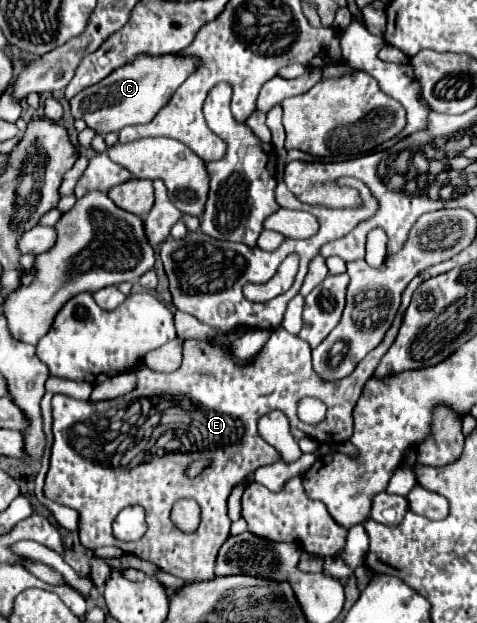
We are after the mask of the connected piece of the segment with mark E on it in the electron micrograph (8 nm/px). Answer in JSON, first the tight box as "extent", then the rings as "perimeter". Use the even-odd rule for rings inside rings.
{"extent":[43,318,401,582],"perimeter":[[[395,318],[395,322],[391,324],[391,328],[387,330],[387,336],[383,338],[383,344],[379,344],[379,348],[371,350],[371,352],[355,366],[355,370],[351,372],[351,376],[345,376],[345,378],[335,380],[335,382],[325,382],[325,380],[319,380],[319,376],[315,376],[315,370],[311,368],[311,348],[309,348],[309,344],[307,344],[305,340],[301,340],[299,336],[293,336],[293,334],[285,332],[283,328],[277,328],[277,330],[273,330],[271,340],[269,340],[269,342],[261,348],[261,352],[253,358],[253,362],[249,362],[249,364],[245,364],[245,366],[237,364],[235,358],[231,356],[231,352],[225,350],[225,348],[221,348],[219,344],[201,342],[201,340],[187,340],[187,342],[183,344],[183,364],[181,364],[181,368],[179,368],[177,372],[173,372],[173,374],[159,374],[159,372],[151,372],[145,364],[139,364],[139,368],[135,368],[135,374],[137,374],[137,388],[135,388],[131,394],[127,394],[127,396],[121,396],[121,398],[115,398],[115,400],[105,400],[105,402],[97,402],[97,404],[95,404],[95,402],[91,402],[91,400],[81,402],[81,400],[73,400],[73,398],[69,398],[69,396],[57,394],[57,396],[53,396],[51,401],[53,417],[52,432],[53,436],[55,436],[55,442],[53,442],[51,448],[49,472],[47,472],[47,478],[45,478],[45,490],[43,490],[43,492],[45,492],[45,496],[47,496],[49,500],[59,502],[59,504],[69,506],[69,508],[75,508],[75,510],[79,512],[79,522],[81,522],[79,538],[81,538],[81,544],[83,544],[83,546],[87,546],[87,548],[91,548],[91,550],[95,550],[95,548],[99,548],[99,546],[117,546],[117,548],[121,548],[125,554],[129,552],[129,554],[133,554],[133,556],[137,556],[137,558],[149,560],[149,562],[157,564],[161,570],[169,572],[169,574],[173,574],[173,576],[177,576],[177,578],[183,578],[185,582],[193,582],[193,580],[211,580],[211,578],[215,578],[213,568],[215,568],[217,552],[219,552],[221,544],[229,538],[229,530],[231,530],[231,518],[227,516],[227,498],[229,498],[229,494],[231,494],[231,488],[235,488],[237,484],[241,484],[241,482],[243,482],[247,476],[251,476],[257,468],[279,462],[279,452],[277,452],[271,444],[267,444],[265,440],[261,440],[261,436],[259,436],[259,432],[257,432],[257,420],[259,420],[263,414],[271,412],[271,410],[281,410],[281,412],[289,418],[291,427],[297,428],[299,424],[298,429],[305,432],[308,436],[315,438],[315,440],[335,440],[337,444],[339,444],[339,442],[347,442],[349,436],[353,434],[353,418],[351,418],[351,412],[353,412],[353,408],[355,408],[355,404],[357,404],[357,398],[359,398],[359,394],[361,394],[365,382],[373,376],[373,372],[375,372],[379,360],[383,358],[383,354],[385,354],[385,352],[389,350],[389,346],[393,344],[393,340],[395,340],[395,336],[397,336],[397,330],[399,330],[399,324],[401,324],[401,318]],[[303,396],[315,396],[315,398],[319,398],[321,402],[325,402],[325,406],[327,406],[327,416],[325,416],[323,422],[311,425],[306,424],[297,418],[297,402],[299,402]],[[139,400],[153,400],[153,402],[165,402],[165,400],[169,400],[171,410],[165,410],[167,416],[165,416],[165,414],[125,414],[127,404],[133,404],[133,402],[139,402]],[[197,458],[209,458],[209,460],[211,460],[211,466],[205,468],[199,476],[187,478],[187,476],[185,476],[185,468],[187,468],[193,460],[197,460]],[[177,498],[193,498],[193,500],[197,500],[197,504],[201,506],[201,524],[199,524],[199,528],[195,530],[195,534],[183,534],[181,530],[177,530],[177,528],[171,524],[169,512],[171,512],[171,506],[173,506],[173,502],[175,502]],[[127,506],[143,506],[143,508],[145,508],[147,532],[143,534],[143,538],[139,538],[139,540],[135,540],[135,542],[123,542],[123,540],[115,538],[115,536],[113,536],[113,530],[111,530],[113,520],[115,520],[117,514],[119,514],[123,508],[127,508]]]}

